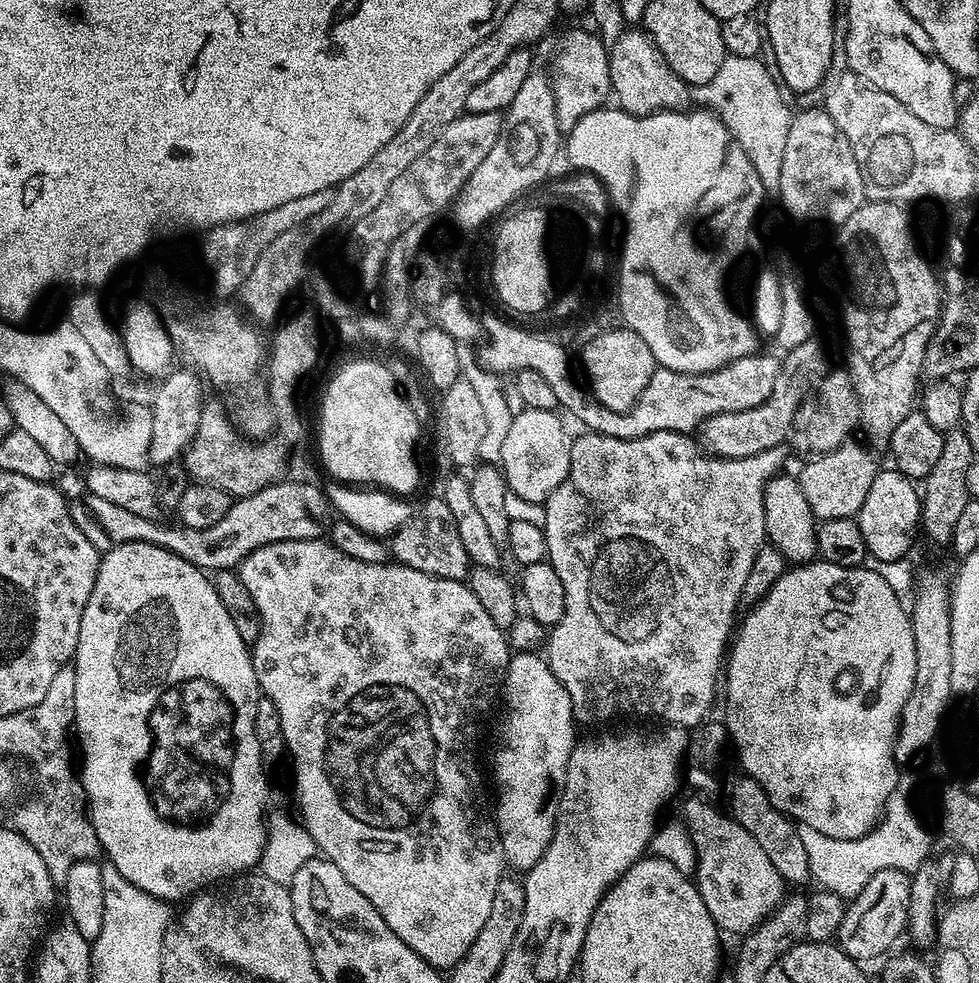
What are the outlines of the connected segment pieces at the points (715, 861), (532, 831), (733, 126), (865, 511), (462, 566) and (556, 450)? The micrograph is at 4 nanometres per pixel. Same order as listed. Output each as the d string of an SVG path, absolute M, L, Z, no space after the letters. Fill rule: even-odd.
M688 800L684 804L682 820L696 851L694 888L702 894L710 918L714 918L717 928L725 933L751 932L784 899L786 882L778 870L774 870L770 858L766 858L762 846L758 846L758 842L754 842L754 838L746 834L727 811L719 812L700 800Z
M517 652L509 659L502 681L504 729L492 756L496 779L496 829L502 842L504 863L527 874L546 854L556 829L560 790L578 731L572 714L570 694L554 678L547 659L536 652Z
M734 54L725 55L714 78L699 85L694 92L695 99L700 99L699 105L717 113L730 130L732 137L742 146L743 152L754 166L759 187L772 193L775 193L780 186L783 151L786 150L786 137L789 134L792 117L792 110L789 110L781 93L783 94L781 87L770 78L768 70L757 57L740 57Z
M897 470L877 471L874 482L870 482L870 491L858 517L862 538L866 538L868 554L880 558L883 562L894 562L909 555L912 539L921 527L921 493L911 479Z
M443 498L428 500L421 508L417 507L412 517L391 534L390 556L395 563L410 566L410 570L422 570L422 574L447 580L467 581L470 571L466 546L462 546L458 526L454 526L454 514L450 514L450 506L446 506Z
M524 407L521 412L513 415L506 438L503 439L498 467L504 473L504 481L508 484L509 493L517 495L518 498L525 499L530 504L543 505L549 494L563 480L568 479L572 445L570 443L570 435L568 436L563 422L556 415L557 413L553 410L534 410L533 408Z

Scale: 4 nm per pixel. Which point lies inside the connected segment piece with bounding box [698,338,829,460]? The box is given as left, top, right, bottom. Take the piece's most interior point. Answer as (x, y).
(746, 432)

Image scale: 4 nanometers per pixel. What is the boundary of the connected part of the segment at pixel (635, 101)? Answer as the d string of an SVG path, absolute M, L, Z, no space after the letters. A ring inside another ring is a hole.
M627 29L618 41L609 45L608 65L612 96L621 111L632 116L648 116L659 111L681 111L691 101L689 85L678 78L669 68L669 64L657 50L648 34L641 29Z

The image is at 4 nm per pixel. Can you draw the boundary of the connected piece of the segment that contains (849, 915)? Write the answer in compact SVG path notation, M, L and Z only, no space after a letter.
M887 868L874 874L874 878L870 878L870 882L862 886L859 894L852 897L844 909L838 937L838 947L851 960L865 962L864 960L872 960L875 956L883 957L895 949L892 947L895 946L896 939L903 937L908 927L911 885L909 873Z

